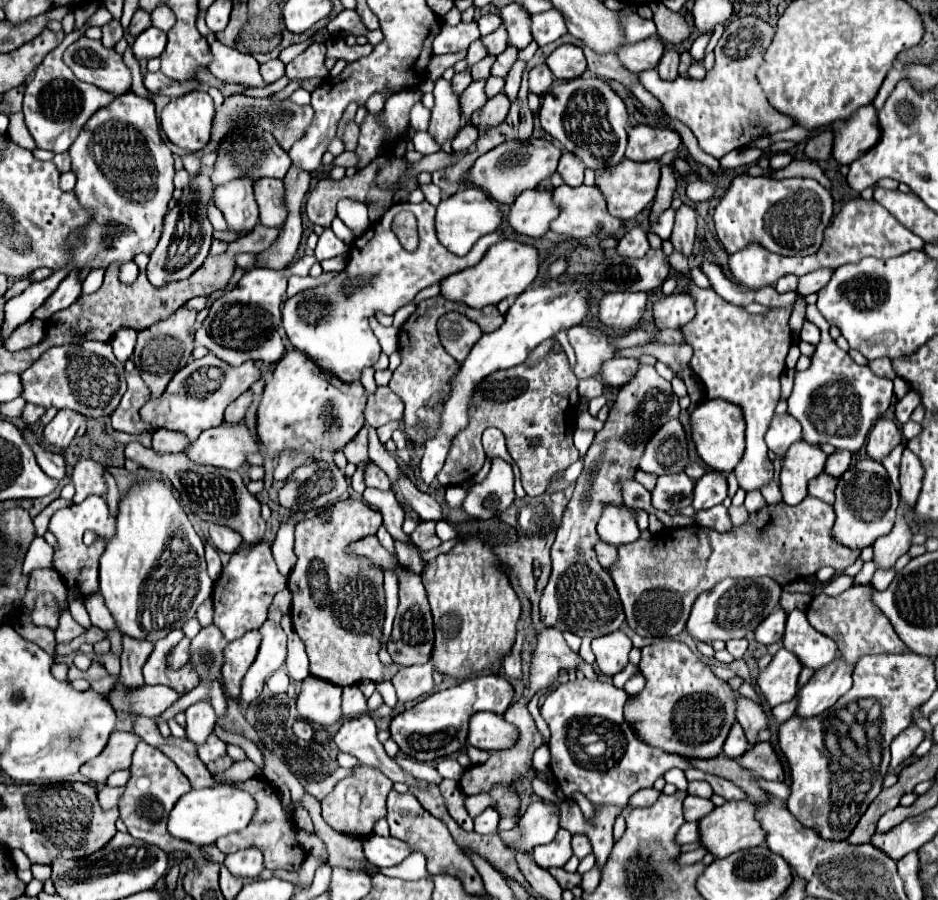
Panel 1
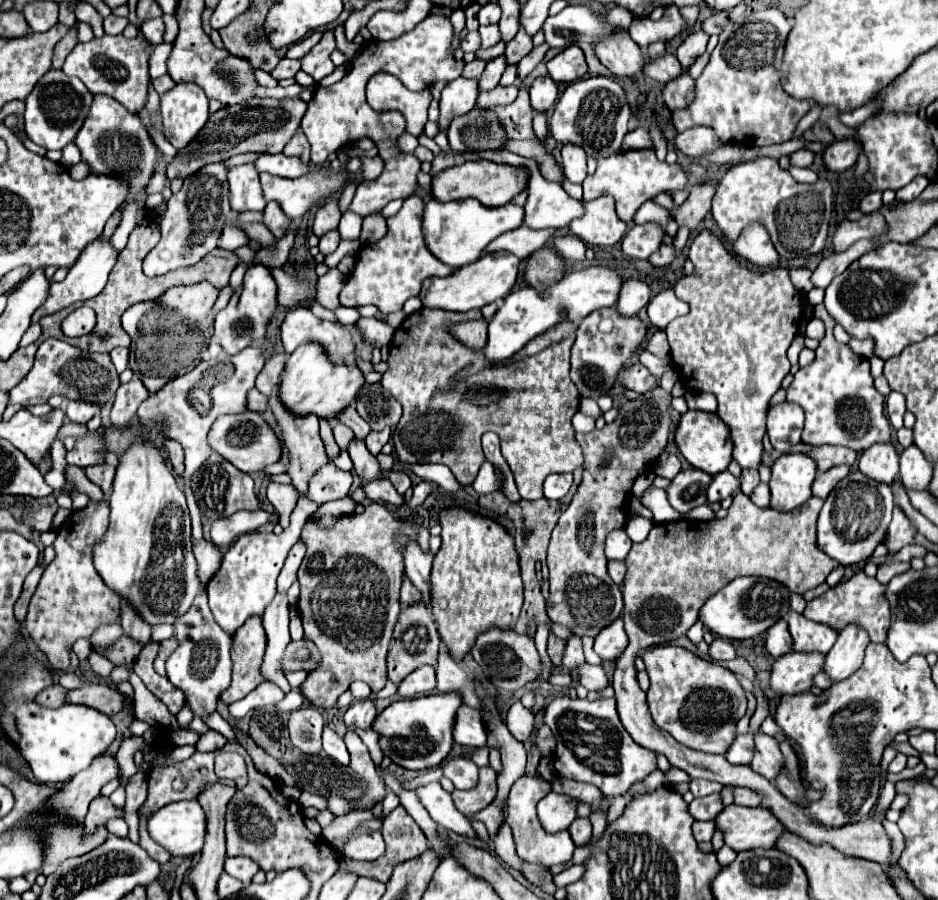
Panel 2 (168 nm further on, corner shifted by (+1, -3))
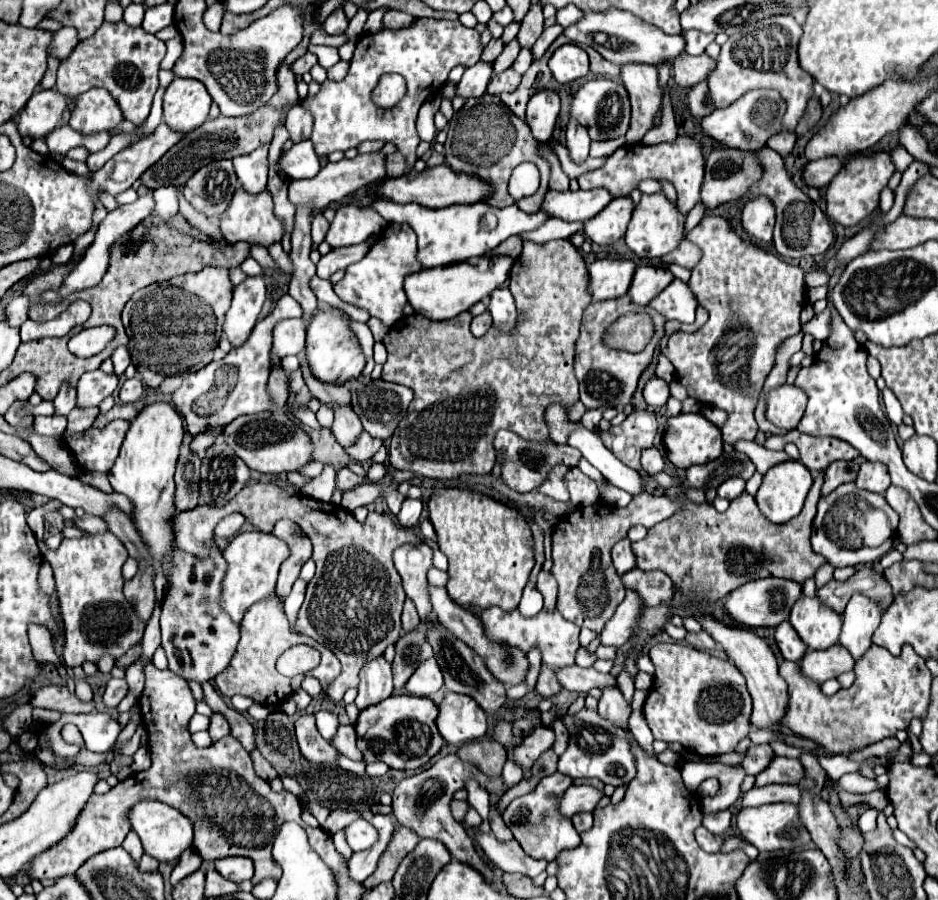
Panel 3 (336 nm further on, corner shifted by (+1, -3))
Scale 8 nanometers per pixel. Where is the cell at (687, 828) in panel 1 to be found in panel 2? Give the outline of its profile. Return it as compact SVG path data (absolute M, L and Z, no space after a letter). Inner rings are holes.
M695 822L693 824L693 836L697 842L709 842L713 836L715 824L713 822Z

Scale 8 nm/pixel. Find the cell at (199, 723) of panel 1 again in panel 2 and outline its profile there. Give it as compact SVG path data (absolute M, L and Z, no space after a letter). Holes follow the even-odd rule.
M201 594L191 604L191 610L183 614L183 618L175 618L173 638L177 640L175 652L167 660L167 678L183 690L187 704L195 712L195 716L203 718L205 714L215 712L215 704L219 694L231 682L231 634L227 634L213 618L207 606L207 594Z

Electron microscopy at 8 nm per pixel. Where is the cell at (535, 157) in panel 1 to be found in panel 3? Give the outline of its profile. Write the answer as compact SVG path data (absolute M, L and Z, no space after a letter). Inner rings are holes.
M441 164L441 166L435 166L435 168L425 168L423 172L407 172L399 178L389 178L385 182L379 184L379 190L377 190L377 196L383 198L391 198L393 202L399 202L399 204L407 204L407 202L417 202L421 206L427 206L427 208L445 208L449 204L475 204L475 202L483 202L491 196L493 188L491 188L491 182L483 180L475 174L461 174L461 172L455 172L449 164Z

